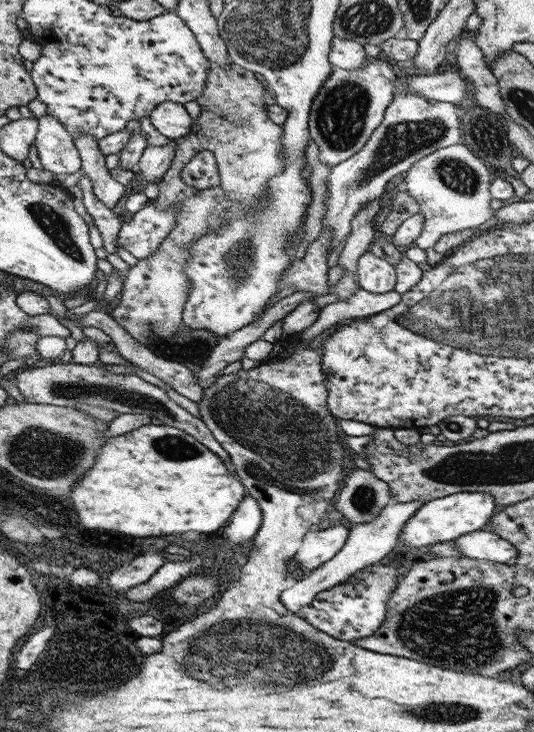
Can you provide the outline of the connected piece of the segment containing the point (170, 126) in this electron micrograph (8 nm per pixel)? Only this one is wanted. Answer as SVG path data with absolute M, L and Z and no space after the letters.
M170 100L162 102L150 112L149 116L154 128L169 139L180 139L192 126L192 118L186 111L184 104Z

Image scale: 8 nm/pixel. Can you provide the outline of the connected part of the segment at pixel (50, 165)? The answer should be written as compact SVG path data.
M48 114L38 120L35 146L42 168L64 177L81 170L81 158L70 132Z

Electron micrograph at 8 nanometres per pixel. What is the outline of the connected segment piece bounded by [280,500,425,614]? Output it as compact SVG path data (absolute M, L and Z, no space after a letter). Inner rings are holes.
M412 500L412 502L394 503L390 502L380 514L376 515L372 521L366 521L364 523L353 524L350 527L346 545L334 556L328 560L328 562L322 564L313 570L311 573L305 575L303 579L295 580L282 591L280 596L284 606L296 614L300 614L300 608L306 606L312 602L316 593L324 591L324 589L330 589L345 581L350 575L361 571L362 569L379 563L384 556L395 551L395 548L400 545L399 532L402 531L404 523L412 517L412 514L416 512L416 509L423 505L424 500Z

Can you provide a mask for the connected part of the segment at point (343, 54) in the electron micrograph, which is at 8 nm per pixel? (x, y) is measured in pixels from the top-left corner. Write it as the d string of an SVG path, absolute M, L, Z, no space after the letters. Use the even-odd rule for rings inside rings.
M332 38L332 48L328 52L328 61L338 69L358 71L366 66L366 52L364 47L354 40L346 38Z

